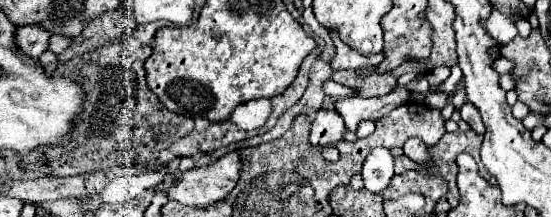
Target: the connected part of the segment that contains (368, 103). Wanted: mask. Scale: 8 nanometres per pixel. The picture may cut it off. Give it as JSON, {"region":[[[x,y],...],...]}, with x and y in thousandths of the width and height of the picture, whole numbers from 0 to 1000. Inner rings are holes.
{"region":[[[721,396],[717,415],[710,415],[706,433],[688,442],[688,452],[644,442],[644,452],[612,461],[612,470],[604,470],[604,498],[626,553],[630,599],[648,608],[652,562],[659,562],[659,553],[688,553],[699,525],[706,525],[713,498],[721,498],[728,479],[739,479],[739,470],[742,470],[742,415]]]}

